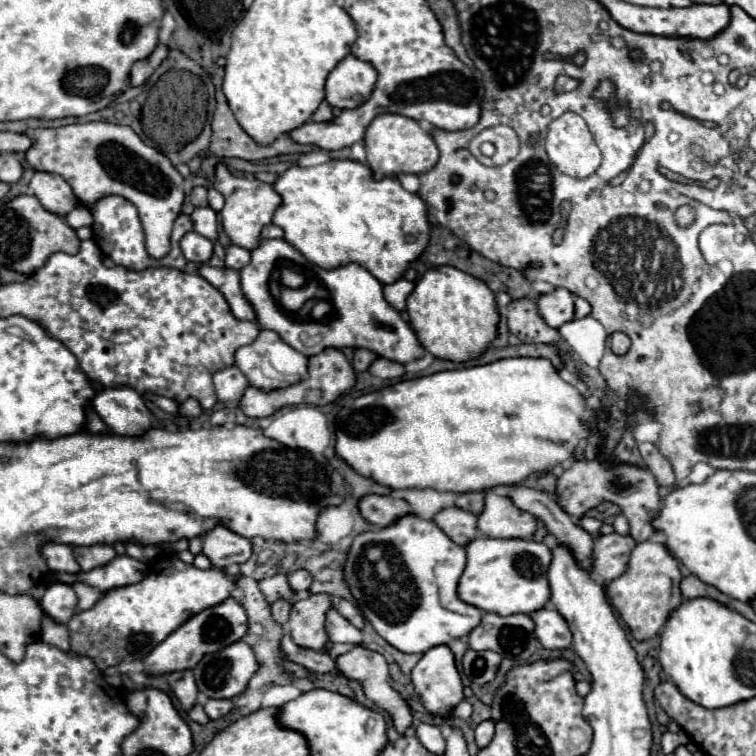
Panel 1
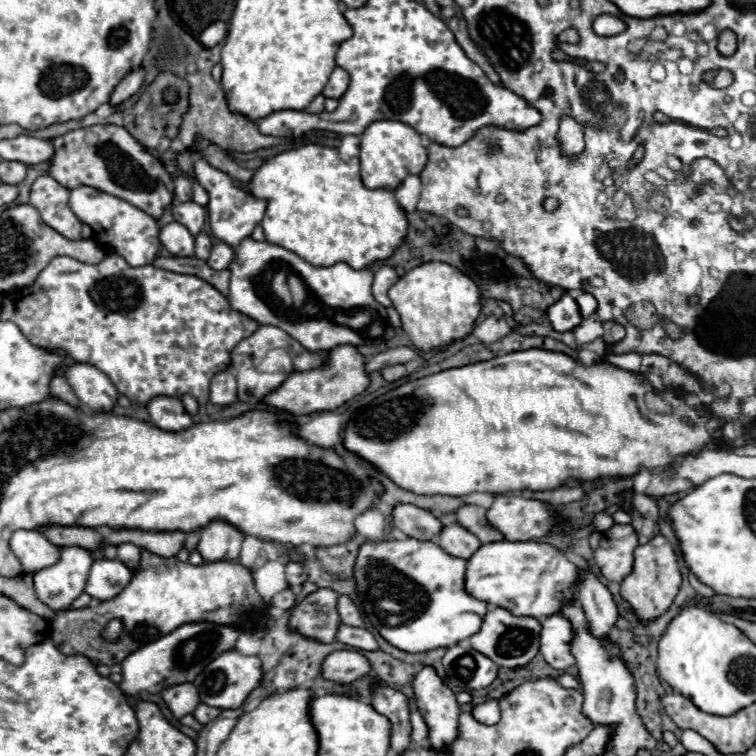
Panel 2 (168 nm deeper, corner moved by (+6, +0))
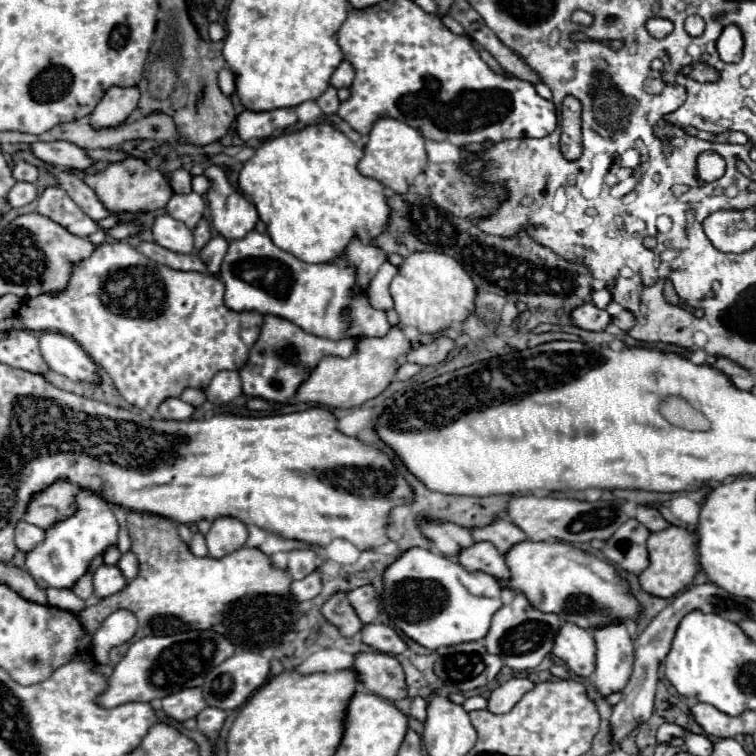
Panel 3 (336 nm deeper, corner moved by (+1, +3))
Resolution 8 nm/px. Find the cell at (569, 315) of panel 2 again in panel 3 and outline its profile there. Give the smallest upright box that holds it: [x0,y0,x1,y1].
[571,302,611,332]

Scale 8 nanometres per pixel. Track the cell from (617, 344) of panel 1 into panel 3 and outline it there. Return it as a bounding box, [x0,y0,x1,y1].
[611,310,635,330]

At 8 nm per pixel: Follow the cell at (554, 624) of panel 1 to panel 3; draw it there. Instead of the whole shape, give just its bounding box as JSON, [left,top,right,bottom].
[553,622,595,676]

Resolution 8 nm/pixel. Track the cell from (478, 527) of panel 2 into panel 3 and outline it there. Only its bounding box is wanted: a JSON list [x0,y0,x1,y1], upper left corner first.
[471,516,527,554]

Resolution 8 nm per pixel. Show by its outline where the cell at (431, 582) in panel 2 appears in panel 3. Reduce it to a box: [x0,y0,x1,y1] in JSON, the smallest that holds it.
[381,548,503,650]

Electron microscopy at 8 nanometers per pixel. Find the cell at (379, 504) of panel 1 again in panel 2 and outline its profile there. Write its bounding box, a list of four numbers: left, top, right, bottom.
[392,505,442,541]

